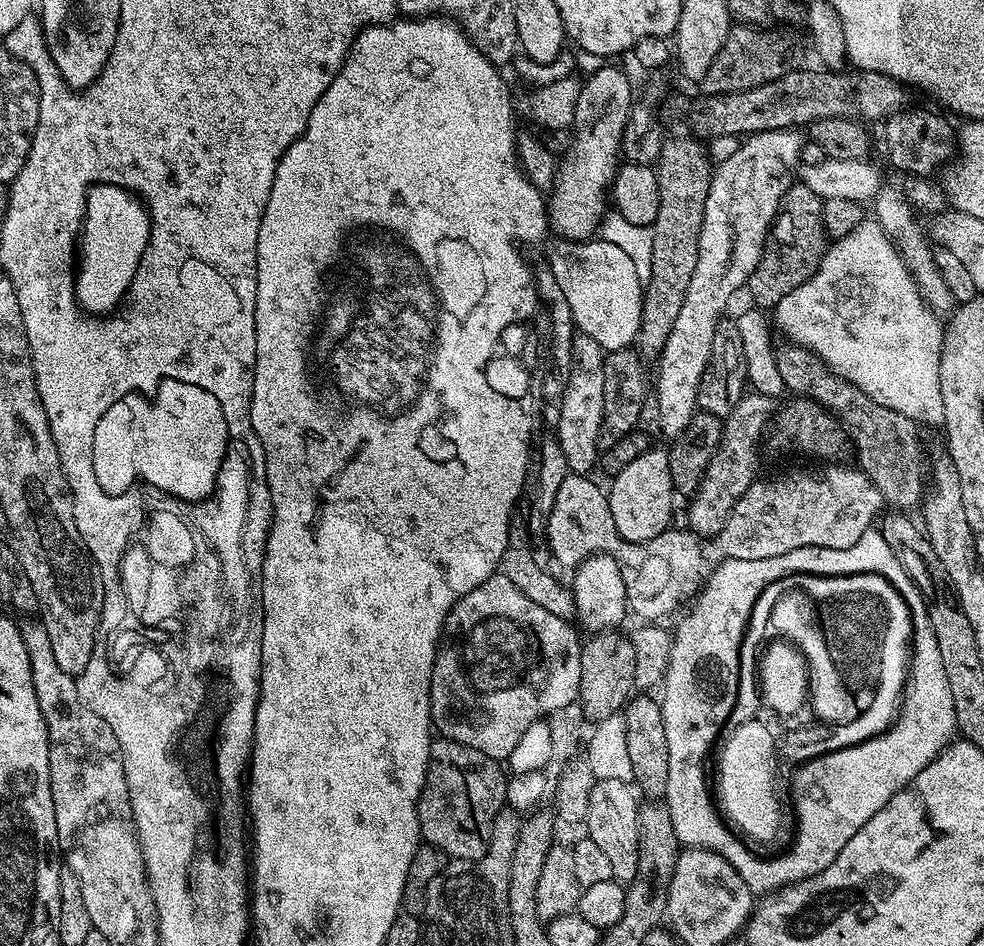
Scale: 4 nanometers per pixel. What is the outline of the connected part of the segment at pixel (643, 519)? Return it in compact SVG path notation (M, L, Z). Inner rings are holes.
M650 448L634 458L611 483L606 497L617 532L625 542L649 541L669 529L676 491L670 478L669 458L663 449Z

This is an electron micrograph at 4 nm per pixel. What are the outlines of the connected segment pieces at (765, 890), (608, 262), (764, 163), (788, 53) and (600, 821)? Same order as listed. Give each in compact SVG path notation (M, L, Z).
M869 530L862 534L862 538L849 549L800 548L790 550L789 553L777 557L762 558L758 561L724 560L712 572L712 576L705 581L703 588L695 599L688 617L674 628L674 639L670 650L670 662L664 675L662 685L662 707L664 710L664 725L666 726L666 746L670 754L670 774L666 793L666 807L670 818L674 822L674 834L680 839L681 845L689 848L708 848L716 852L746 882L753 894L771 894L777 888L785 888L788 884L797 884L799 880L810 878L830 862L894 798L894 794L907 788L931 760L935 760L957 735L956 715L954 714L954 697L950 695L950 682L946 678L946 670L942 670L942 654L938 651L938 640L934 638L934 630L930 626L927 611L913 611L912 634L914 637L914 663L906 676L906 683L902 693L902 703L898 708L898 715L894 723L885 728L878 736L862 741L861 744L849 744L846 748L838 748L835 752L828 752L823 756L813 756L809 759L812 768L808 772L801 772L798 767L790 780L790 800L794 805L794 839L790 847L781 856L773 860L759 860L753 849L743 839L724 823L714 804L682 804L682 788L701 788L706 783L704 777L704 759L709 759L710 749L715 745L720 729L727 722L732 707L736 704L736 695L740 687L740 644L744 640L744 631L748 629L748 620L756 605L756 599L776 580L783 580L793 574L811 574L831 578L833 576L859 576L871 574L881 578L887 576L905 575L900 565L900 559L892 553L892 548L882 538L878 530Z
M601 238L564 242L556 252L554 271L572 311L572 323L583 335L594 338L605 353L631 349L636 342L644 309L642 280L630 257Z
M779 128L773 132L753 132L741 143L744 144L741 148L734 149L720 165L718 163L715 165L710 194L706 194L706 214L702 218L702 234L698 238L698 262L694 262L694 274L684 295L682 310L678 310L678 318L674 318L674 330L670 330L670 338L666 338L666 346L660 355L658 361L660 373L657 374L656 380L654 376L656 416L660 419L661 430L666 435L673 436L672 438L684 435L689 422L698 410L696 395L700 389L704 367L708 365L714 330L725 315L724 307L731 302L732 295L739 288L741 291L747 285L749 276L758 266L770 235L772 219L776 216L776 207L784 197L784 191L793 183L794 169L800 164L801 143L801 133L791 128Z
M737 23L728 31L722 50L714 58L710 70L706 70L702 81L703 90L710 96L722 96L726 92L741 92L781 80L793 67L792 55L796 48L788 36L780 32L763 32L760 26Z
M606 778L596 780L590 790L590 802L584 815L583 823L588 824L586 835L598 842L600 849L610 862L613 877L620 882L631 882L636 879L638 870L638 822L637 793L628 780Z

